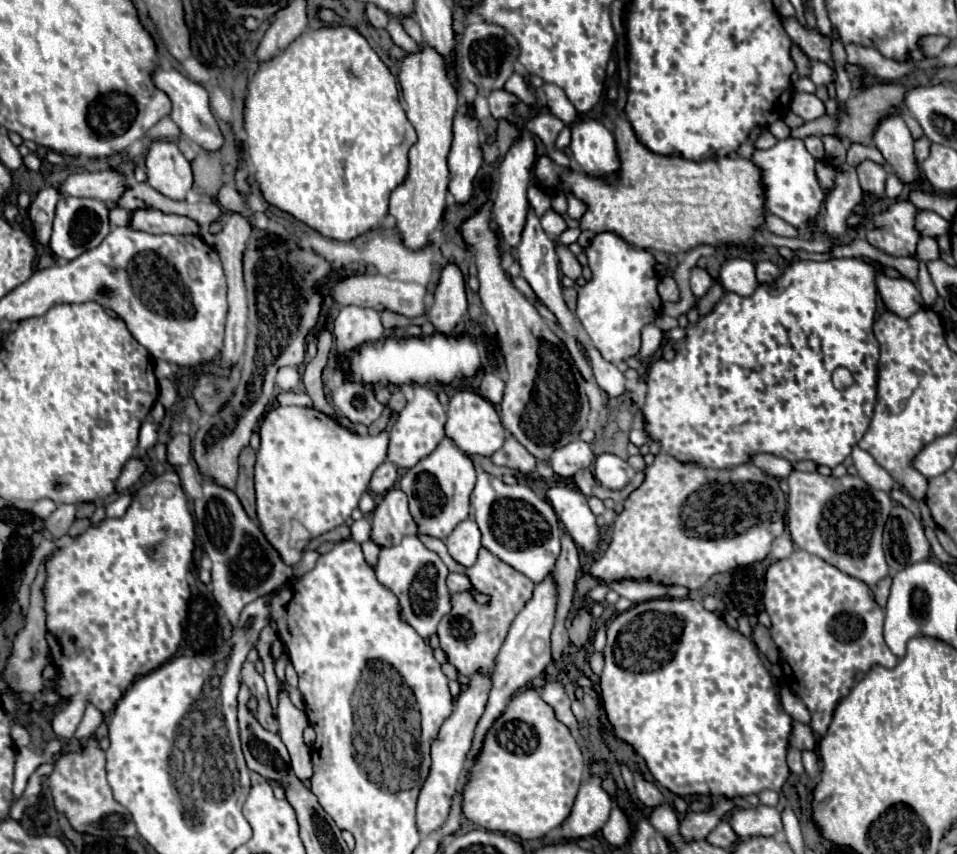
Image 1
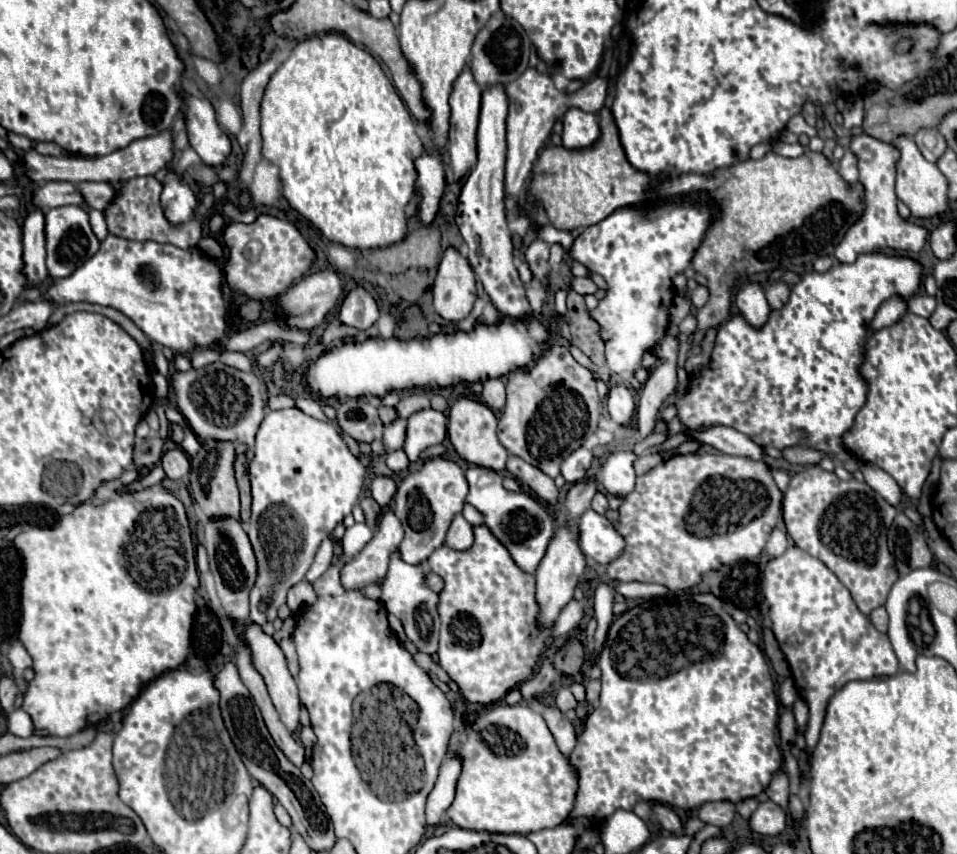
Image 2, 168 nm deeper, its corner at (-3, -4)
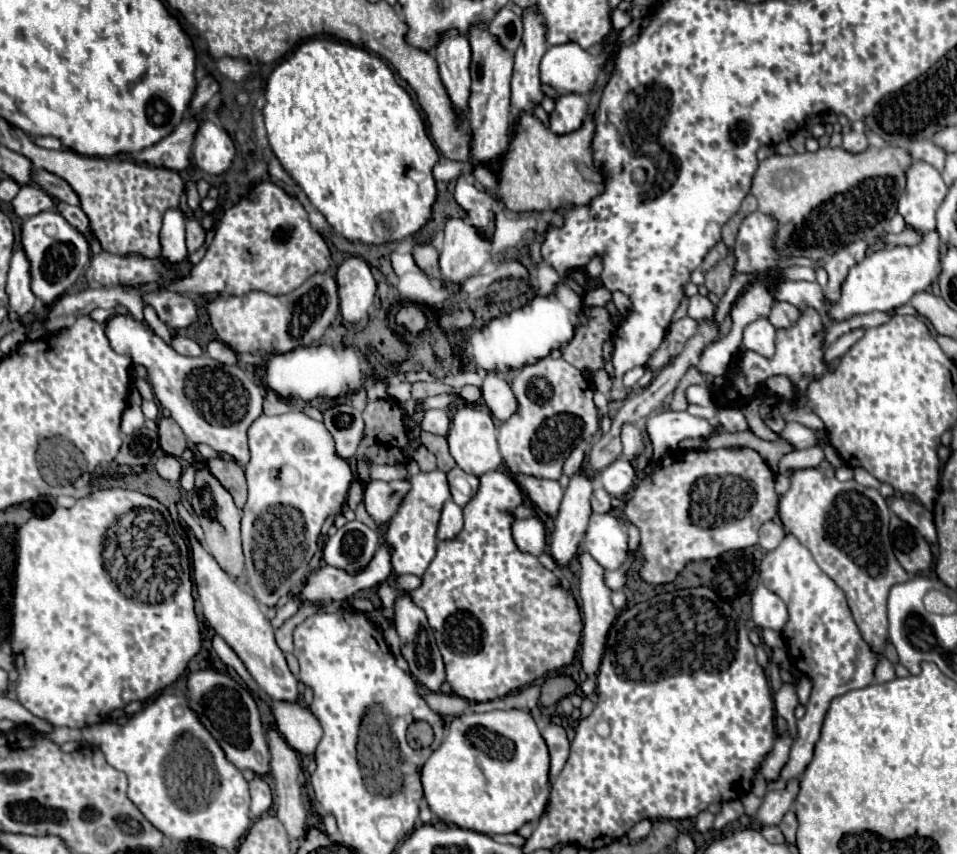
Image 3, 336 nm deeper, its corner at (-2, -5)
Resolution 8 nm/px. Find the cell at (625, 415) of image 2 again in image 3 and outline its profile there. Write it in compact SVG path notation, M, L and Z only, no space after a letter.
M626 424L622 428L622 458L634 460L644 450L644 438L638 428Z

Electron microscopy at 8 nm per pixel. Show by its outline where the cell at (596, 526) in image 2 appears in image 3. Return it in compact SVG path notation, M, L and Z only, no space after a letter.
M592 514L584 544L606 570L618 570L628 560L628 534L612 514Z

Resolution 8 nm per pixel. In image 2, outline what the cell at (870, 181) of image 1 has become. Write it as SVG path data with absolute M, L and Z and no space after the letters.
M851 135L849 151L857 157L859 167L859 183L863 185L863 213L851 229L847 229L843 241L835 249L835 257L841 263L853 263L857 255L879 251L879 249L893 249L893 251L907 251L917 253L927 243L929 231L923 225L915 225L903 221L897 213L897 195L895 195L895 161L899 159L899 151L891 143L873 141L869 135Z

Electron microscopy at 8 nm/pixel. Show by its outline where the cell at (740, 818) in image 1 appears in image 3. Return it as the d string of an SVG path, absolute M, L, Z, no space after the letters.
M788 782L784 790L768 792L762 800L758 814L756 814L758 822L768 824L768 826L780 824L782 816L792 808L792 802L796 798L796 786L798 786L798 782Z

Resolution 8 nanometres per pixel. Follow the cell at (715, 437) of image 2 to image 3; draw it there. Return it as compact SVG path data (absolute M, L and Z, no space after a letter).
M664 410L648 416L646 434L654 448L654 458L664 458L670 452L678 450L678 442L684 438L708 436L714 432L714 426L704 418L694 418L688 412Z

